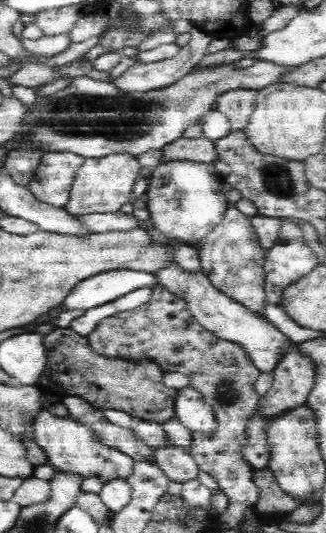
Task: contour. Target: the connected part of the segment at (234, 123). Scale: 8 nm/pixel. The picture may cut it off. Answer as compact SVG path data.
M237 89L219 96L217 111L227 116L232 128L241 130L255 108L258 89Z

